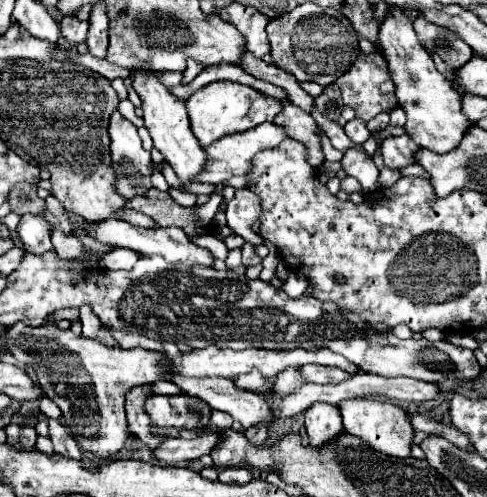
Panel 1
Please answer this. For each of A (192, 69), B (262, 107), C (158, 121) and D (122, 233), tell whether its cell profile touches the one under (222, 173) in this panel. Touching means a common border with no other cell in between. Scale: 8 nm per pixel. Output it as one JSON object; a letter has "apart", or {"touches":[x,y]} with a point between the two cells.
{"A":"apart","B":{"touches":[236,132]},"C":{"touches":[205,162]},"D":"apart"}

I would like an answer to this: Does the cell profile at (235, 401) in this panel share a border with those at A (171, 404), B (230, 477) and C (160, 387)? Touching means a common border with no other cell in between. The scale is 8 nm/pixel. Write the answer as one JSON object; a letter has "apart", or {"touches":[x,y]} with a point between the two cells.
{"A":{"touches":[200,399]},"B":"apart","C":{"touches":[176,384]}}

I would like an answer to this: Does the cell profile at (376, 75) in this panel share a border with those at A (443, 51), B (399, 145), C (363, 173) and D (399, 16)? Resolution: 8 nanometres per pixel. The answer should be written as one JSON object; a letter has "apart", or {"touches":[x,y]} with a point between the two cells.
{"A":"apart","B":"apart","C":"apart","D":{"touches":[389,74]}}

